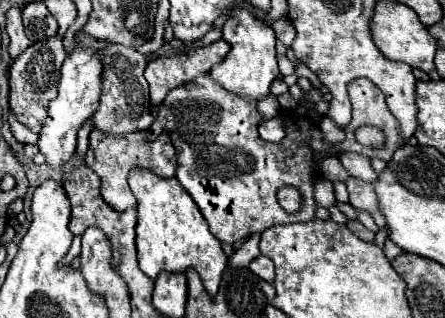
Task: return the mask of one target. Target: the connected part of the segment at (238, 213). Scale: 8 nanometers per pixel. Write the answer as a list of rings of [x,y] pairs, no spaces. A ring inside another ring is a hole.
[[[202,74],[196,80],[182,84],[166,96],[162,110],[166,114],[166,132],[172,138],[178,156],[176,178],[198,204],[206,218],[210,232],[226,244],[234,244],[248,234],[264,232],[276,224],[308,222],[314,218],[314,182],[318,178],[318,164],[324,156],[338,156],[342,152],[356,152],[366,158],[392,160],[392,154],[406,142],[400,134],[400,126],[386,106],[384,94],[368,79],[360,78],[348,84],[352,104],[352,119],[344,126],[346,138],[340,144],[326,144],[318,124],[296,112],[282,112],[286,136],[280,144],[266,144],[258,136],[258,124],[262,120],[256,100],[244,98],[222,88],[210,74]],[[178,92],[182,96],[178,98]],[[372,124],[384,130],[386,148],[374,150],[356,142],[354,130],[358,126]],[[294,186],[302,194],[302,210],[288,214],[276,198],[278,188]]]

